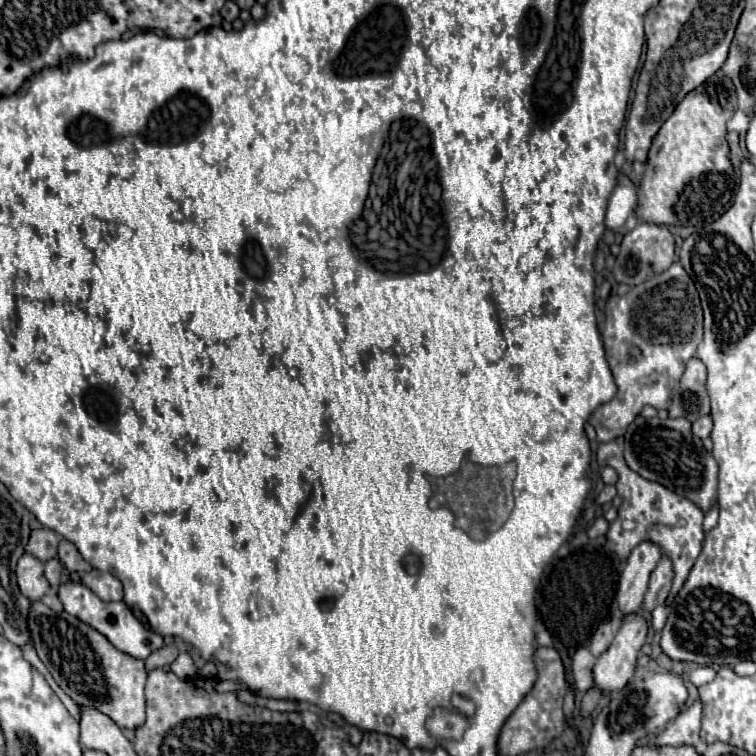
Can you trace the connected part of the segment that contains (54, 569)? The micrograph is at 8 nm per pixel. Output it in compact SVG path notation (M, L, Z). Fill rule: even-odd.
M50 559L46 563L46 579L54 589L54 593L58 593L58 587L60 587L60 571L62 571L62 565L58 559Z

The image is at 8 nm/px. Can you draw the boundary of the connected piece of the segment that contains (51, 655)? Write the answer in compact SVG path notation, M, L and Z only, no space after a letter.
M32 601L28 613L30 643L42 663L52 673L54 681L80 707L92 707L108 715L120 729L136 731L146 721L144 685L148 671L142 659L134 659L118 651L102 633L68 615L56 613L40 601Z

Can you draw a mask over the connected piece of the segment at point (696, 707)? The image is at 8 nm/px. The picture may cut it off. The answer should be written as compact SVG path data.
M698 699L684 711L680 711L674 725L656 739L656 745L696 745L700 741L700 725L702 701Z

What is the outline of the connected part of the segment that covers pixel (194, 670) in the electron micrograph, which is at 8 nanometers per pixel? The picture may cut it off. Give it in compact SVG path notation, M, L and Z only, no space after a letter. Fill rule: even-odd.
M180 653L178 659L170 667L180 679L196 679L198 677L198 667L196 667L194 659L190 657L190 653Z

